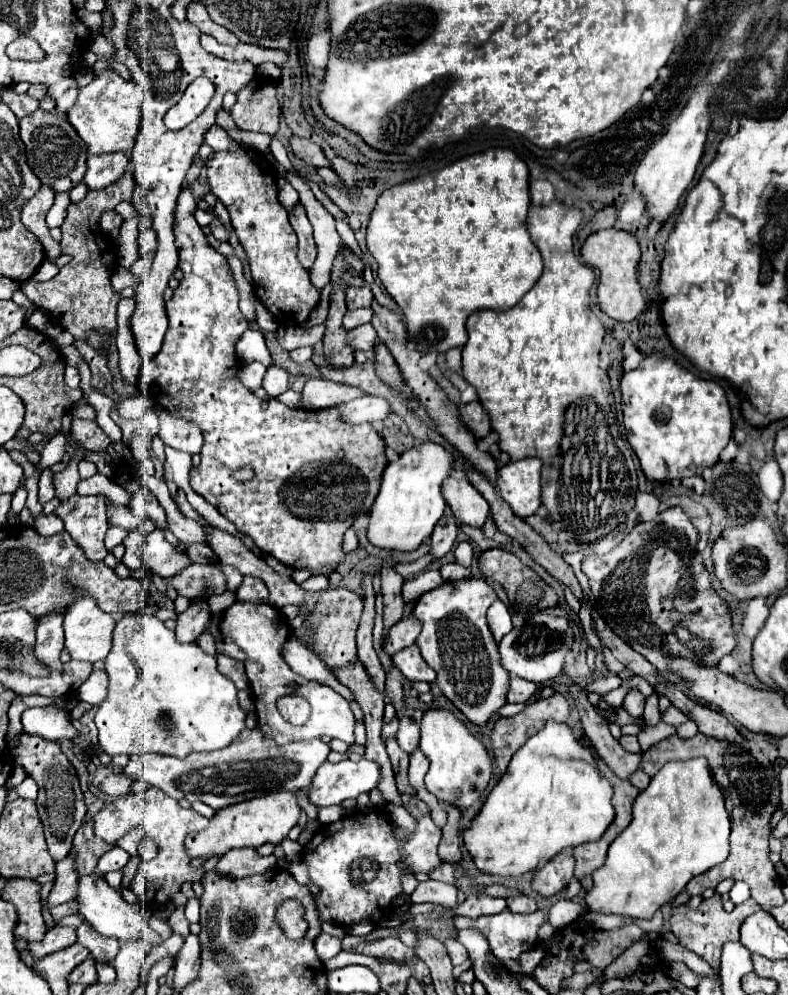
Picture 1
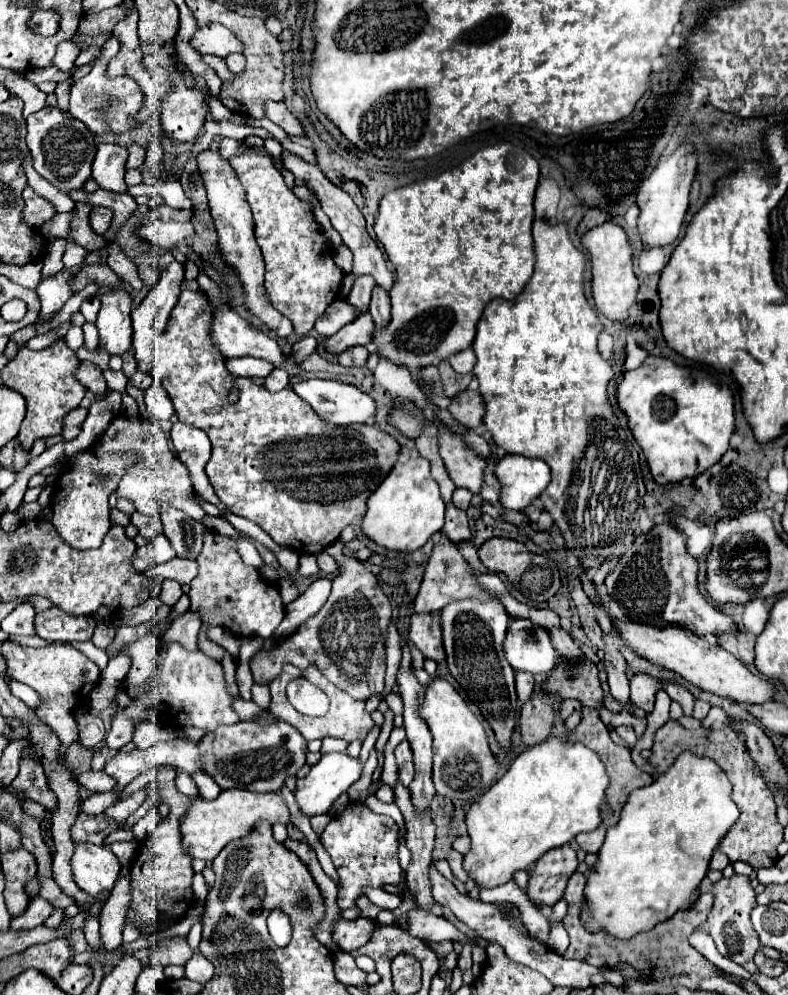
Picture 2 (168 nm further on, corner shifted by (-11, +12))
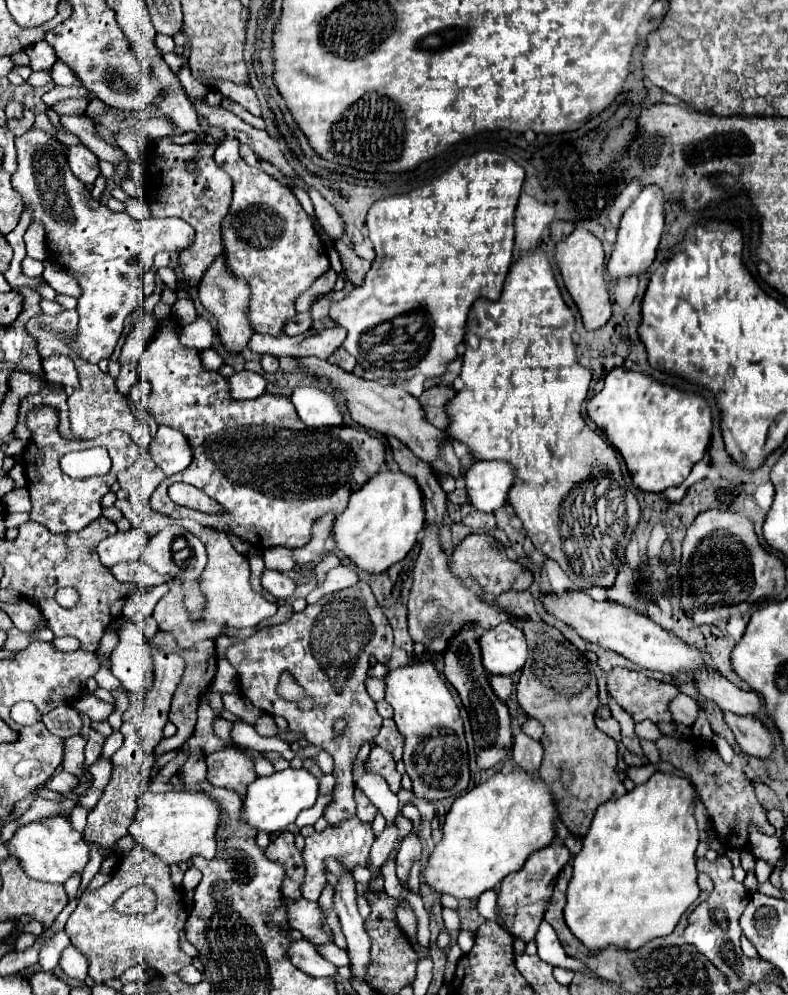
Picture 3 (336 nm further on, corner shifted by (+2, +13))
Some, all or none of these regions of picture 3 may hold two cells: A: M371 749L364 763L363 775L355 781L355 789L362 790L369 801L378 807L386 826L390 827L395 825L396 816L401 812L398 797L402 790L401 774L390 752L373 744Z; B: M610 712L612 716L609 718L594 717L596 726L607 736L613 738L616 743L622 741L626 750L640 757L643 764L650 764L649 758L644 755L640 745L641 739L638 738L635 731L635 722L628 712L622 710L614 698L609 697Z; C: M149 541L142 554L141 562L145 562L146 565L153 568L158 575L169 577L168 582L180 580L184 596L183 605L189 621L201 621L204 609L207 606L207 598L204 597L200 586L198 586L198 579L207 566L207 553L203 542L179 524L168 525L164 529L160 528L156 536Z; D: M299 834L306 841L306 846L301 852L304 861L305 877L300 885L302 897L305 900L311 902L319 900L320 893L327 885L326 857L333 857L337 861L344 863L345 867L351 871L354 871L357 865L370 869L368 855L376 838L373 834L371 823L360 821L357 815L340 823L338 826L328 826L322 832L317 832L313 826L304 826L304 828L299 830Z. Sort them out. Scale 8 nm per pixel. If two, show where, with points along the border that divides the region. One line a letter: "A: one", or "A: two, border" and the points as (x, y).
A: two, border (364, 770), (377, 773), (387, 783), (389, 789), (397, 794)
B: two, border (611, 716), (620, 726), (621, 740)
C: one
D: one

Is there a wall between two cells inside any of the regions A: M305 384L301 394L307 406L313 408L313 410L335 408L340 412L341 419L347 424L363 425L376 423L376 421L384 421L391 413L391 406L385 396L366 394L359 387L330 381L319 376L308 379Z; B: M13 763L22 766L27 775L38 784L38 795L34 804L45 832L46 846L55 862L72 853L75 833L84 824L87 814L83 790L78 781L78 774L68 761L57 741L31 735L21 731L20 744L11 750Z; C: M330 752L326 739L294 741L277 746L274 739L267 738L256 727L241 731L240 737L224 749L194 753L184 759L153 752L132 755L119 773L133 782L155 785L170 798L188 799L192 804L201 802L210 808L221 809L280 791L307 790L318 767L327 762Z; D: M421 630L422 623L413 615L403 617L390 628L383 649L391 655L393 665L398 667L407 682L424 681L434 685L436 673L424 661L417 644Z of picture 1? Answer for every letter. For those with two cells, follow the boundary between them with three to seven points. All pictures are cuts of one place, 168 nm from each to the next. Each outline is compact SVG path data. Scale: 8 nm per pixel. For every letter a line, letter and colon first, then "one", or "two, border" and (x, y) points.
A: two, border (367, 394), (339, 403), (335, 407)
B: one
C: one
D: two, border (416, 642), (414, 641), (395, 653), (390, 654)

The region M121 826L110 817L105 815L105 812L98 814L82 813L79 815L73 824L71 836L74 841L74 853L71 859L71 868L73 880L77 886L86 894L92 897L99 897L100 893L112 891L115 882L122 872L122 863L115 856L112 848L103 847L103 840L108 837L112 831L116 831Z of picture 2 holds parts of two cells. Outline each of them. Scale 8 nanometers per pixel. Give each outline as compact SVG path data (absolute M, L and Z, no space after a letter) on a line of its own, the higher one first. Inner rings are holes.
M105 812L98 814L82 813L73 824L71 836L76 843L89 843L92 845L102 845L103 840L112 831L116 831L121 826Z
M74 842L71 868L77 886L97 898L100 893L113 890L123 866L112 848Z

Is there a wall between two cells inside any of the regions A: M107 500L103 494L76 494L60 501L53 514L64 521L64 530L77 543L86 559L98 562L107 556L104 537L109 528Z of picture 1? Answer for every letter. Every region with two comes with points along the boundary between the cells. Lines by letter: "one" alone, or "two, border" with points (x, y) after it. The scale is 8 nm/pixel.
A: one

